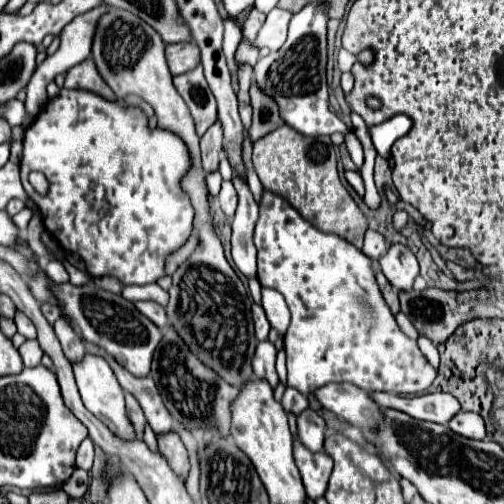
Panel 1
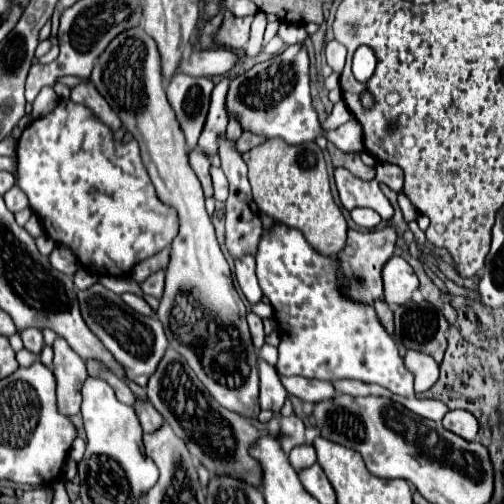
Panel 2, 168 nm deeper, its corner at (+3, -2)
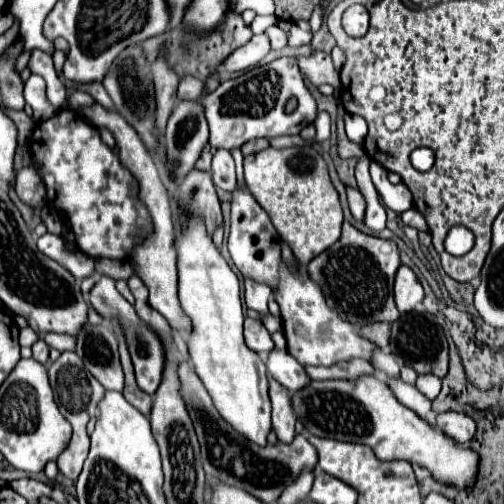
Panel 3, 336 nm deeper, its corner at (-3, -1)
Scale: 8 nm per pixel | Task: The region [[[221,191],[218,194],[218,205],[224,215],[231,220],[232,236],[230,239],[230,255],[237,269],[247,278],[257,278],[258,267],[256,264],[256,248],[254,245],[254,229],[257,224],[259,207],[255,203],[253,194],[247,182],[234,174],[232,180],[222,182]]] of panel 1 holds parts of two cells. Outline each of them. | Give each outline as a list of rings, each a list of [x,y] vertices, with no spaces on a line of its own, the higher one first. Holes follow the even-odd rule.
[[[234,174],[233,186],[238,193],[238,207],[231,221],[232,236],[230,239],[230,255],[237,269],[247,278],[257,278],[256,248],[254,245],[254,229],[257,224],[259,207],[247,182]]]
[[[226,180],[222,183],[221,191],[218,194],[218,205],[223,210],[224,215],[232,221],[238,207],[238,193],[232,180]]]

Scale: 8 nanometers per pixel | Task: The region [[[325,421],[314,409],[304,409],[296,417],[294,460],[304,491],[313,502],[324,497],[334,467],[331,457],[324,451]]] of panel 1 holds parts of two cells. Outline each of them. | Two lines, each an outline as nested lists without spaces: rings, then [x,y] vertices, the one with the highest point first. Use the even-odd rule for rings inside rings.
[[[304,409],[296,417],[296,440],[309,451],[318,453],[324,451],[325,421],[314,409]]]
[[[294,440],[294,460],[297,465],[304,491],[307,492],[308,500],[313,502],[324,497],[327,492],[328,481],[334,467],[331,457],[325,451],[314,453],[303,447],[298,440]]]

